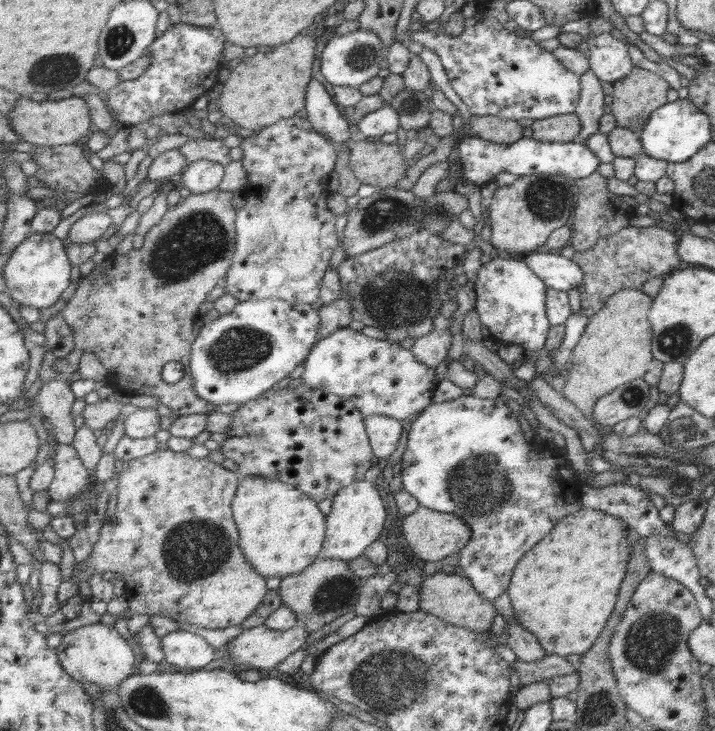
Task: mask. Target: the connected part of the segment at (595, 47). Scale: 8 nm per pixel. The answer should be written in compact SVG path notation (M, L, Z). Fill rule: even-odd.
M610 33L588 36L586 41L589 43L592 71L603 82L615 84L632 75L635 66L627 43Z

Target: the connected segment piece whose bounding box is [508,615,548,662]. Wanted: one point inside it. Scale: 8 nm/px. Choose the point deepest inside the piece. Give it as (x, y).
(527, 646)

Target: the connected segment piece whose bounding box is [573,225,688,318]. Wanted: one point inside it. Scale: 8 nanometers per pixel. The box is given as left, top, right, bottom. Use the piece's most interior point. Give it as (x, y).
(627, 259)

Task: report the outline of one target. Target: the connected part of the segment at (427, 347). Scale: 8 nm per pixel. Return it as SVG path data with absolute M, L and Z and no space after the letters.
M441 313L435 319L435 329L422 338L418 338L412 350L429 367L444 364L452 348L452 320Z

